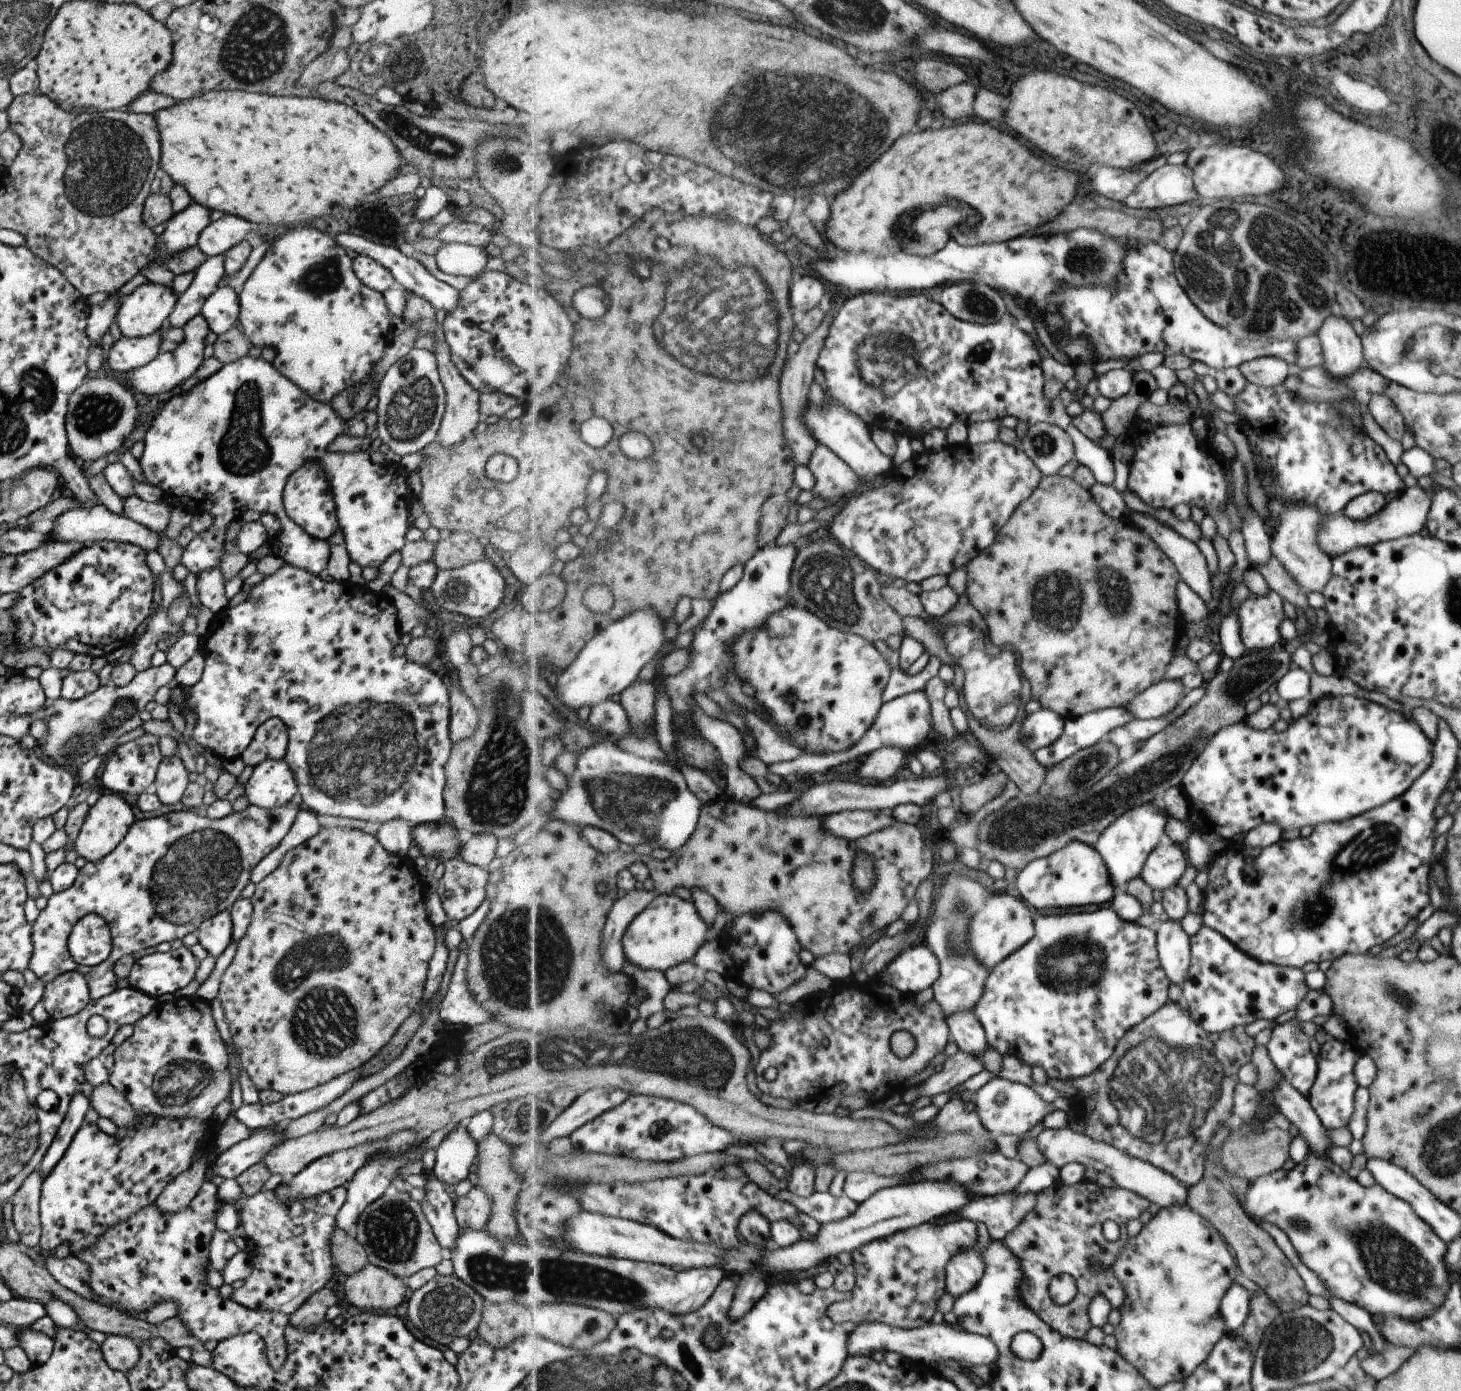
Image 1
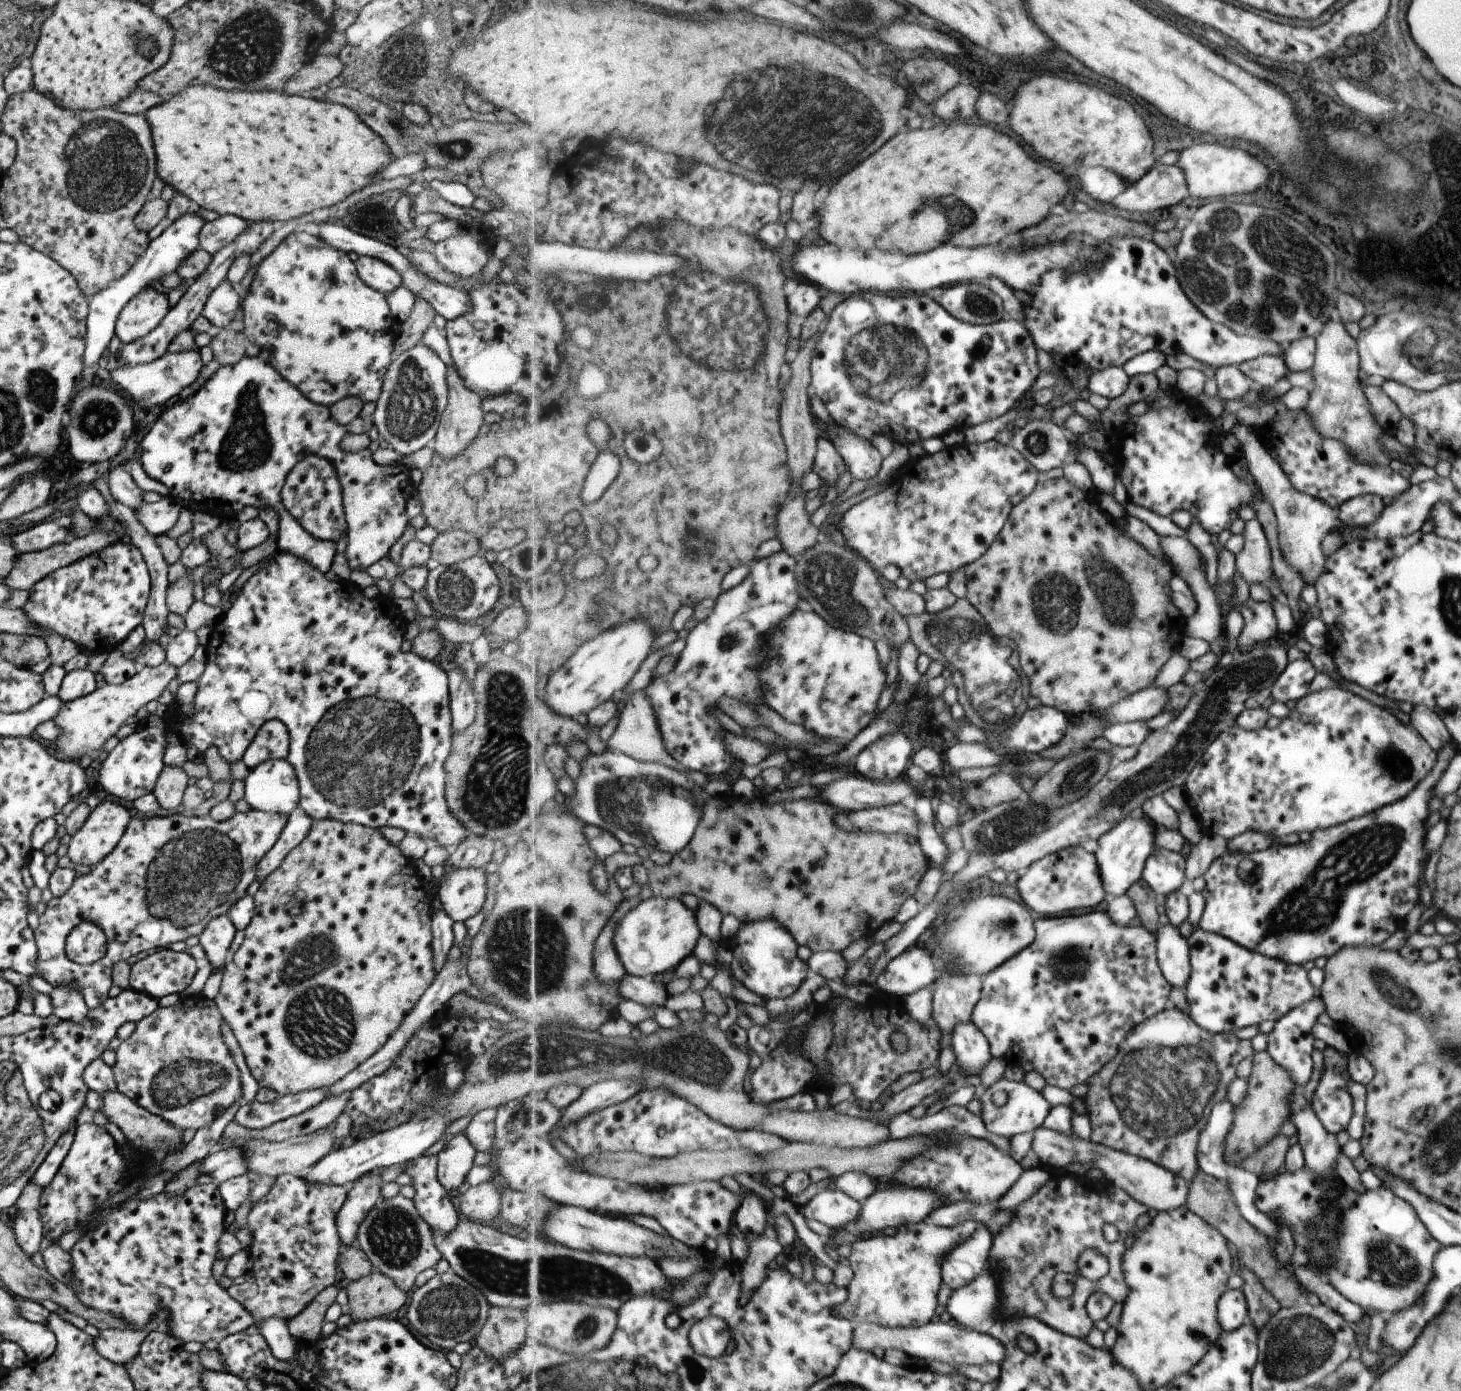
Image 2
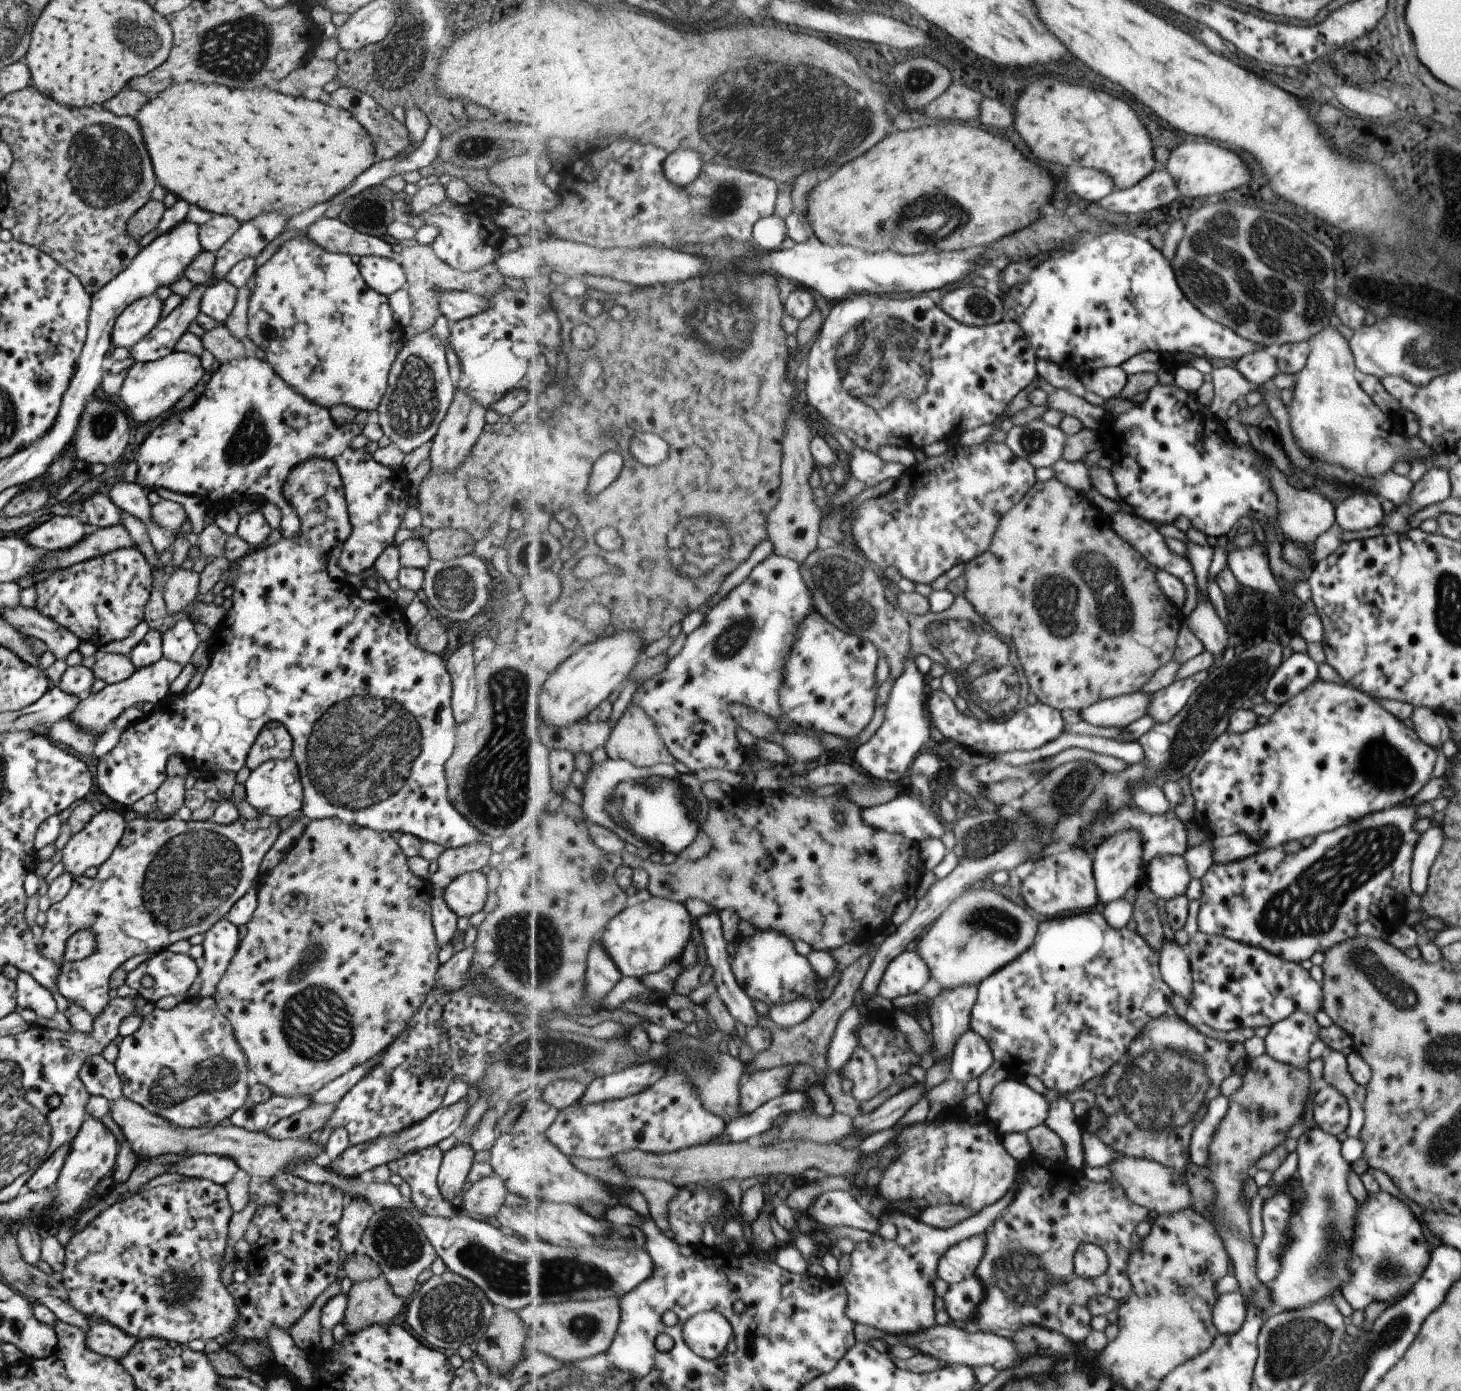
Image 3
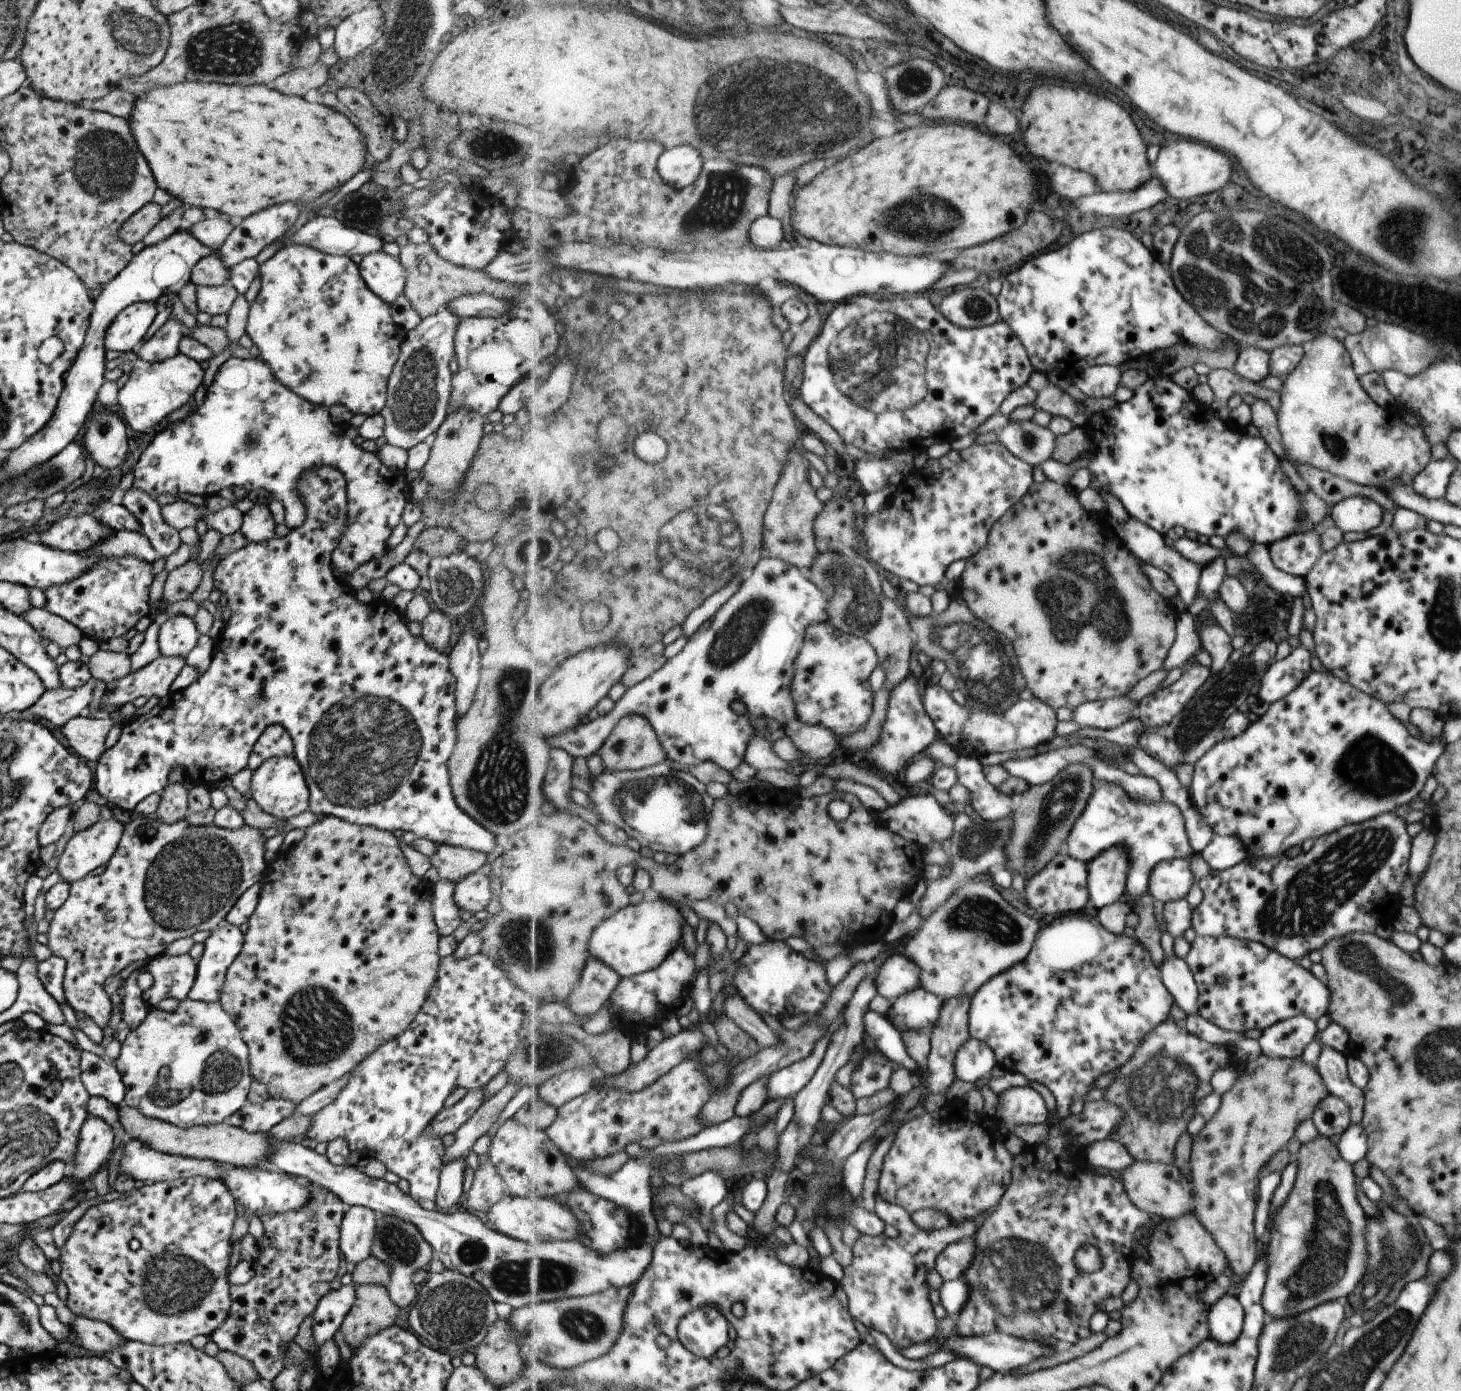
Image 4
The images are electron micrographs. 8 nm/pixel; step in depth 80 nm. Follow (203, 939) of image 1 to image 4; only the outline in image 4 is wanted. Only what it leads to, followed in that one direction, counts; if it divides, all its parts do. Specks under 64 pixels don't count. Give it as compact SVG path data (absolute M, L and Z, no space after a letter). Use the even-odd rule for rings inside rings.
M226 923L220 928L213 929L209 932L207 938L202 942L203 950L199 960L196 961L196 975L193 986L189 989L186 998L195 1001L208 1003L209 1001L217 1001L220 995L220 988L229 964L239 954L243 942L243 934L239 931L239 927Z

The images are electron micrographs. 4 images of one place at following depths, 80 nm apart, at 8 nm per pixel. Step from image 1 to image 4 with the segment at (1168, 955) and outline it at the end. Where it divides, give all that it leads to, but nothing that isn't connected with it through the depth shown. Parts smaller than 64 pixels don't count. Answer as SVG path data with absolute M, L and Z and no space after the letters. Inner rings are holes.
M1173 953L1164 960L1160 969L1163 982L1175 997L1177 1005L1185 1014L1197 1014L1198 990L1193 980L1193 971L1186 959Z

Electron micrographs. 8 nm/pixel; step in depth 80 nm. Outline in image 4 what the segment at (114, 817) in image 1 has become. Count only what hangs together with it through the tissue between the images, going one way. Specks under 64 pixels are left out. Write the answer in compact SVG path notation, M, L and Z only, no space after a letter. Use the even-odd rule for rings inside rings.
M113 817L110 819L99 818L89 828L73 833L69 840L64 840L64 849L56 866L59 876L71 884L88 875L97 866L103 866L116 850L121 835L122 825Z

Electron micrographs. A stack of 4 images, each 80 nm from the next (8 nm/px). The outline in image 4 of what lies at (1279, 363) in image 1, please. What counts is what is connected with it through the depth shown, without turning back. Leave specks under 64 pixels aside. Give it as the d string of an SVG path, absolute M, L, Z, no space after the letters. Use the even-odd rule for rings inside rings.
M1253 346L1242 347L1232 372L1242 379L1259 383L1270 374L1269 354Z

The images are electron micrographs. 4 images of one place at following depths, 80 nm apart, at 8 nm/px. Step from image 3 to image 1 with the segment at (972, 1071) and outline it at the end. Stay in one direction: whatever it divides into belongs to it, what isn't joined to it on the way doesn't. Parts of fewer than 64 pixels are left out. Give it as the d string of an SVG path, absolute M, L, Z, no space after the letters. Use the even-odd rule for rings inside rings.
M974 1010L956 1012L948 1016L951 1040L957 1044L959 1050L967 1051L983 1057L985 1049L989 1047L985 1027L976 1017Z

